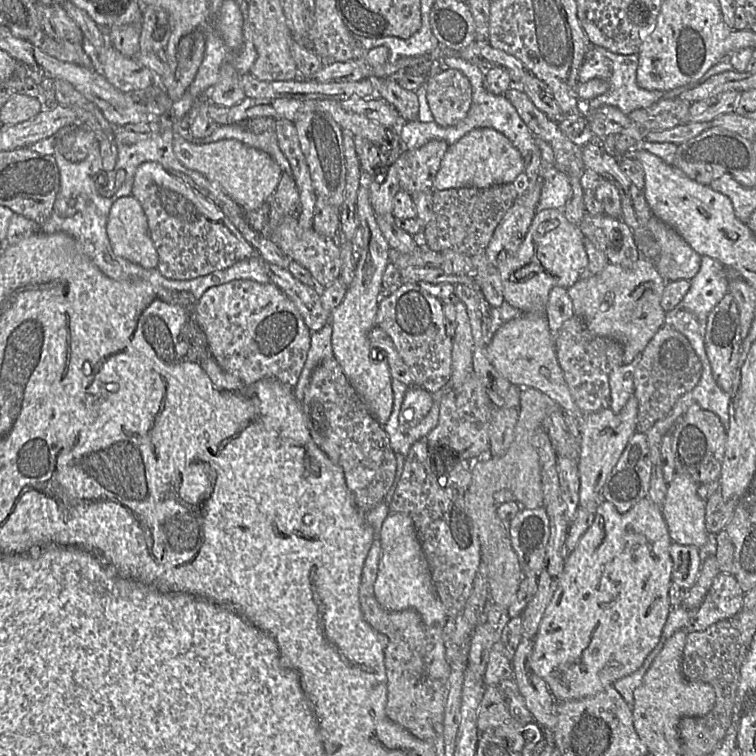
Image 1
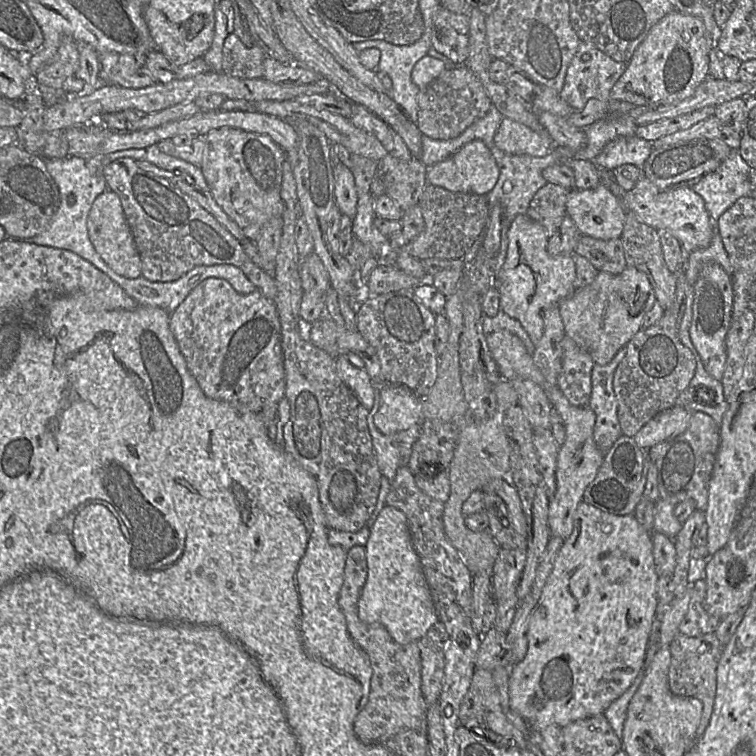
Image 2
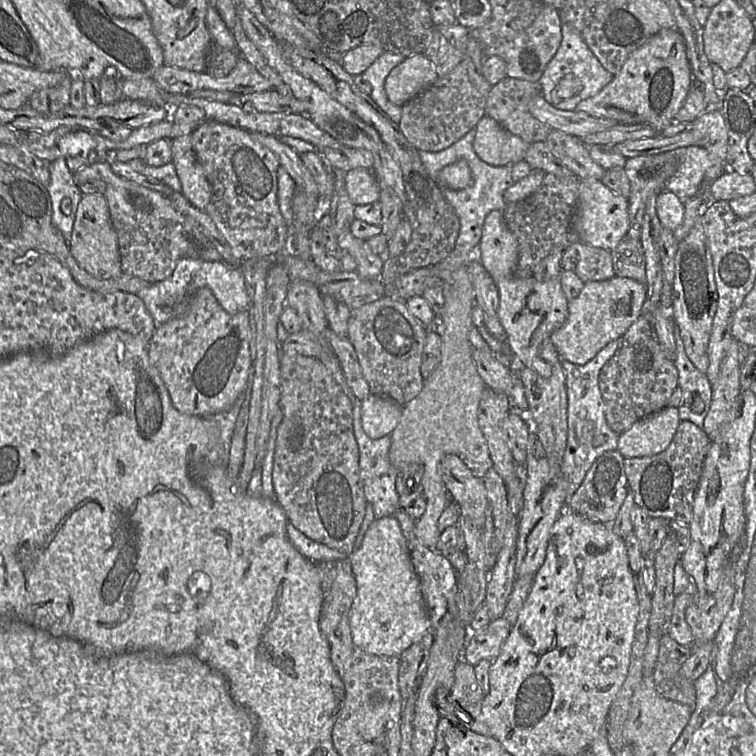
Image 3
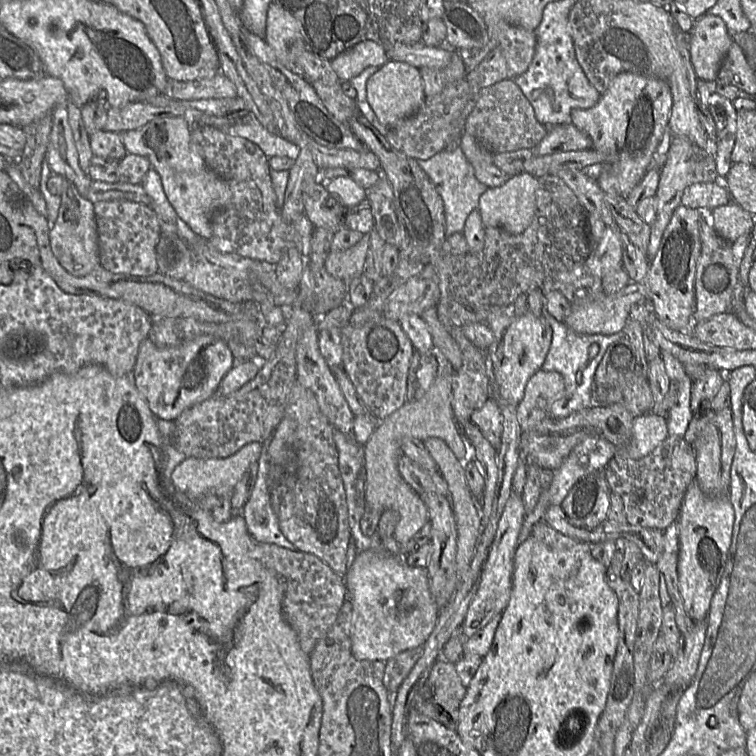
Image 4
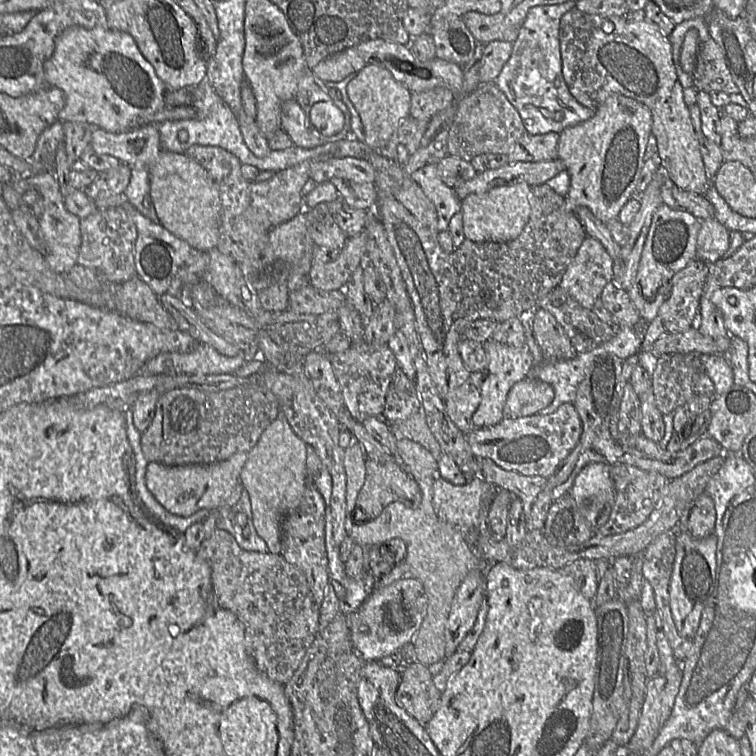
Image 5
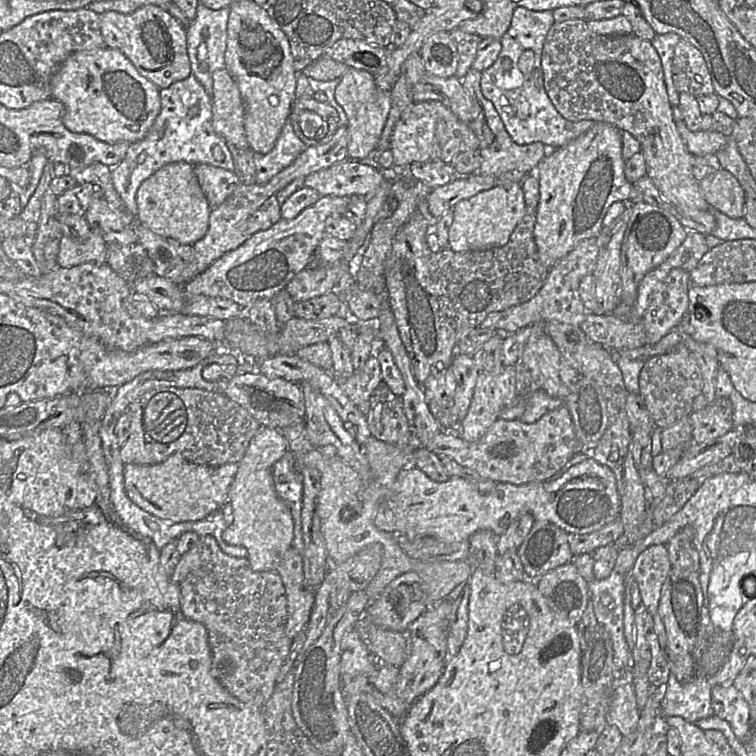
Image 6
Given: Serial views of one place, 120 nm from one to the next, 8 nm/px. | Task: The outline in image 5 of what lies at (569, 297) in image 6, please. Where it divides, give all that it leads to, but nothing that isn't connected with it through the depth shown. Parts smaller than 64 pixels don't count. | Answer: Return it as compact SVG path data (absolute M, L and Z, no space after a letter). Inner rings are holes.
M586 237L558 284L584 308L592 308L604 288L613 279L614 259L608 251L607 255L603 255L602 246L597 239Z

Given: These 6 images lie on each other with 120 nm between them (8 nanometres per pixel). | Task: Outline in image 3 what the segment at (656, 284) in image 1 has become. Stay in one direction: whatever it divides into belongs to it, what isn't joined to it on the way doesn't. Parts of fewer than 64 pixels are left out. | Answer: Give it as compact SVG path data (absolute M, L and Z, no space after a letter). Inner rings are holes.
M627 277L587 282L581 293L569 302L566 321L550 339L563 359L584 365L609 342L622 338L641 317L646 296L646 286Z

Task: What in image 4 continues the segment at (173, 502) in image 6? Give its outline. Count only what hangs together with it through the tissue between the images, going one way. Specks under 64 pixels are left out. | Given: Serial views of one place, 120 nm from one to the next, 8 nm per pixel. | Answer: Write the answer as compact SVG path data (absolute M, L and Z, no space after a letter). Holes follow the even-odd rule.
M251 442L225 458L186 458L172 471L171 484L188 498L205 495L222 497L231 492L254 461L260 459L262 447L260 442Z

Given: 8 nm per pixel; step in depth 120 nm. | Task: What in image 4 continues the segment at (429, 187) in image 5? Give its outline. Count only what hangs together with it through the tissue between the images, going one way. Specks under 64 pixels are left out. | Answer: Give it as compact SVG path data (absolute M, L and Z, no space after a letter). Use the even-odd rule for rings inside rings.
M460 145L452 150L443 150L429 159L417 161L443 200L447 241L452 234L462 233L469 214L477 210L481 195L489 187L476 178L473 165L464 155Z

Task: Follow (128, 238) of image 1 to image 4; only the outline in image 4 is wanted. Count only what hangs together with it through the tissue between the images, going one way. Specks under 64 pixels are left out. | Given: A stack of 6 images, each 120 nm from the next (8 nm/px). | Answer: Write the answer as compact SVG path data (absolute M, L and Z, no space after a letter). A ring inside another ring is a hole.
M52 173L45 186L61 198L57 219L50 227L49 238L52 252L69 273L75 276L88 275L100 267L94 203L80 196L72 184L55 173Z

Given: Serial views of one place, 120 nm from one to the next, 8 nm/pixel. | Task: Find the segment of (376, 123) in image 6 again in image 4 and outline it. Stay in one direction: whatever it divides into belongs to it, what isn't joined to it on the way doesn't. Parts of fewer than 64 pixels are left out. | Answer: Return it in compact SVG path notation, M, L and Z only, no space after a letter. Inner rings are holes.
M389 60L369 78L366 97L380 125L390 129L411 116L425 101L421 70L405 62Z

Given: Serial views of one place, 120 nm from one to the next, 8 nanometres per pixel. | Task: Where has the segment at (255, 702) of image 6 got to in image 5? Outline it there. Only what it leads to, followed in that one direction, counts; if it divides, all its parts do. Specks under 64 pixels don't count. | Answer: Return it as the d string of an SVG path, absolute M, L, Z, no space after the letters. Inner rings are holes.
M216 528L200 544L197 556L211 567L212 592L215 604L234 613L245 627L246 640L257 668L269 679L286 684L320 632L320 607L310 590L305 573L287 562L280 554L244 550L226 530Z

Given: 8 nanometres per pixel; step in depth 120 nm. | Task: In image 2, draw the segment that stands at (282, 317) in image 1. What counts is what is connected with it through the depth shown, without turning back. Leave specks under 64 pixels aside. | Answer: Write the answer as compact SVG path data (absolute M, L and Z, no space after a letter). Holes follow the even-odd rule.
M209 278L197 285L170 314L169 327L188 370L207 397L229 402L242 411L256 414L266 406L273 407L277 424L277 406L285 396L286 374L281 322L273 299L264 296L259 290L240 294L228 281Z

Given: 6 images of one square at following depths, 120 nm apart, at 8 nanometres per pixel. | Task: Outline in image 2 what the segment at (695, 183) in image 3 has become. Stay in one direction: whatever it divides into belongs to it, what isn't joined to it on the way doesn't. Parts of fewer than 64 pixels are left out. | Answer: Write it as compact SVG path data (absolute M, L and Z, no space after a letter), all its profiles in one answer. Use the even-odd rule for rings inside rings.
M733 150L715 171L691 188L704 199L707 211L716 220L739 198L750 195L753 190L748 178L750 170L738 151Z

